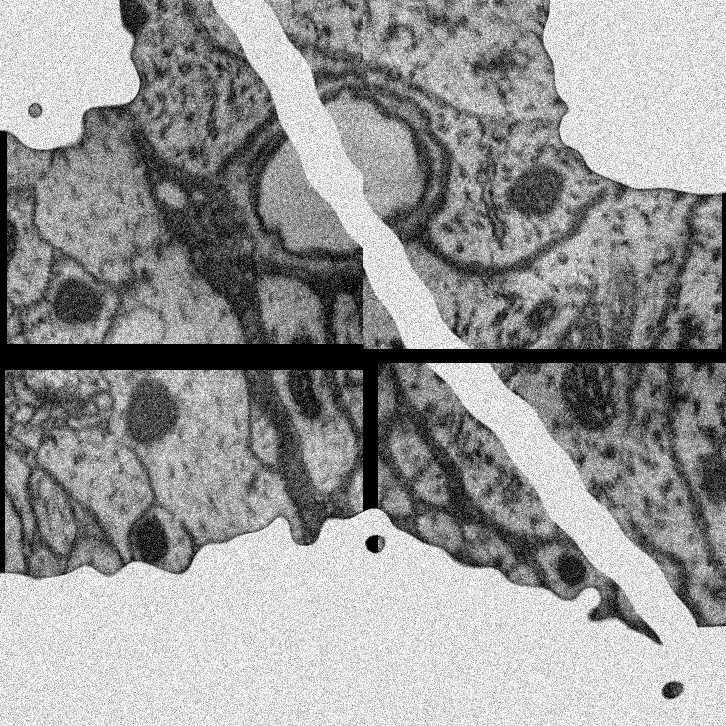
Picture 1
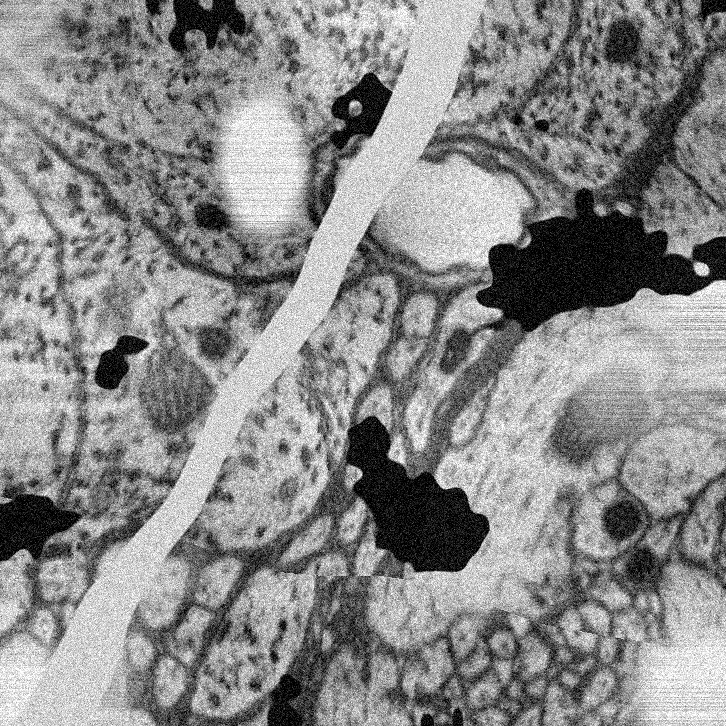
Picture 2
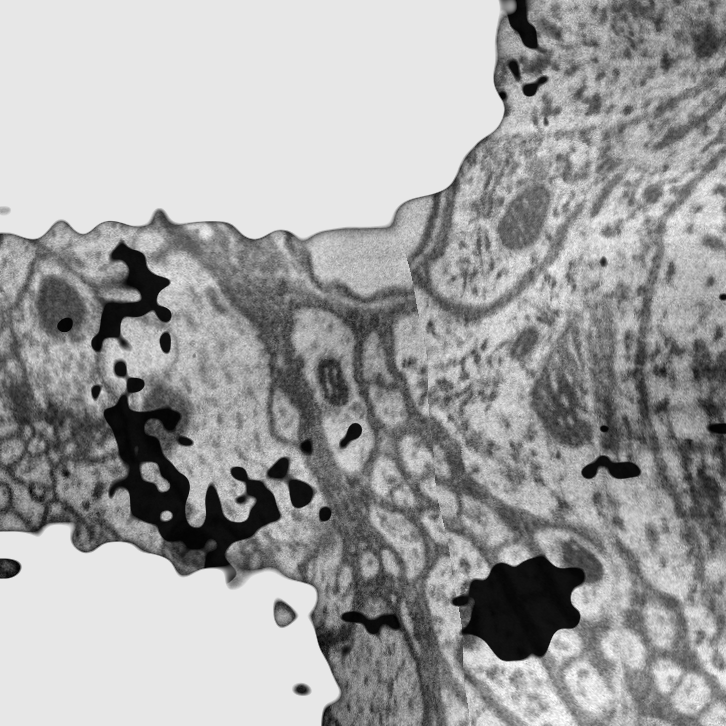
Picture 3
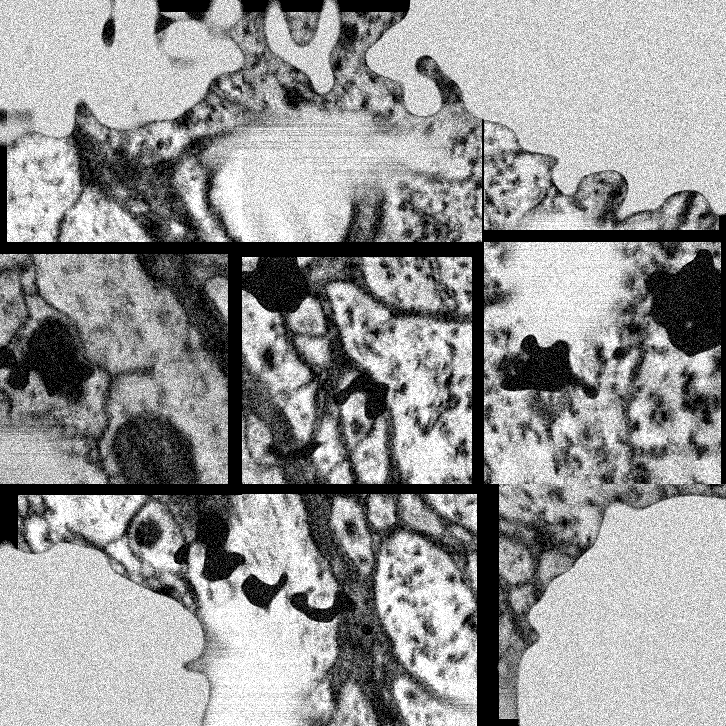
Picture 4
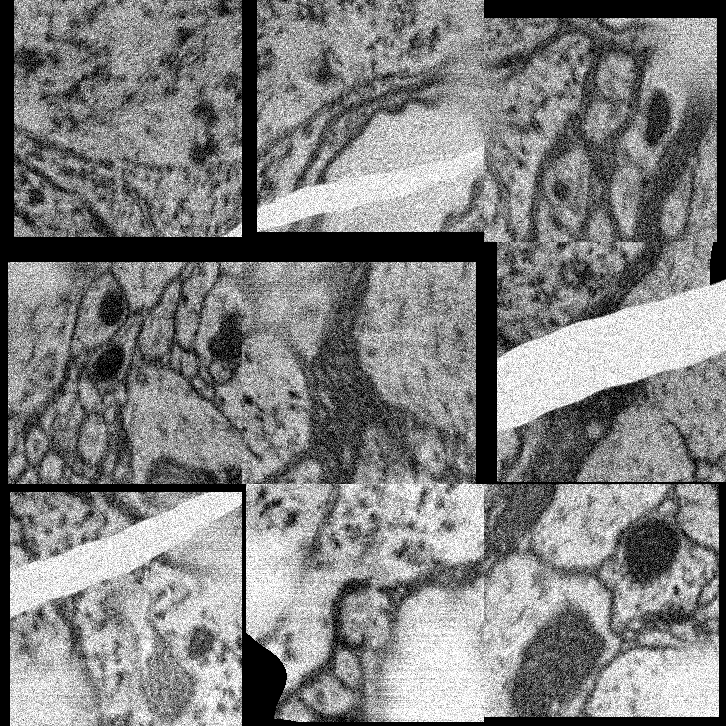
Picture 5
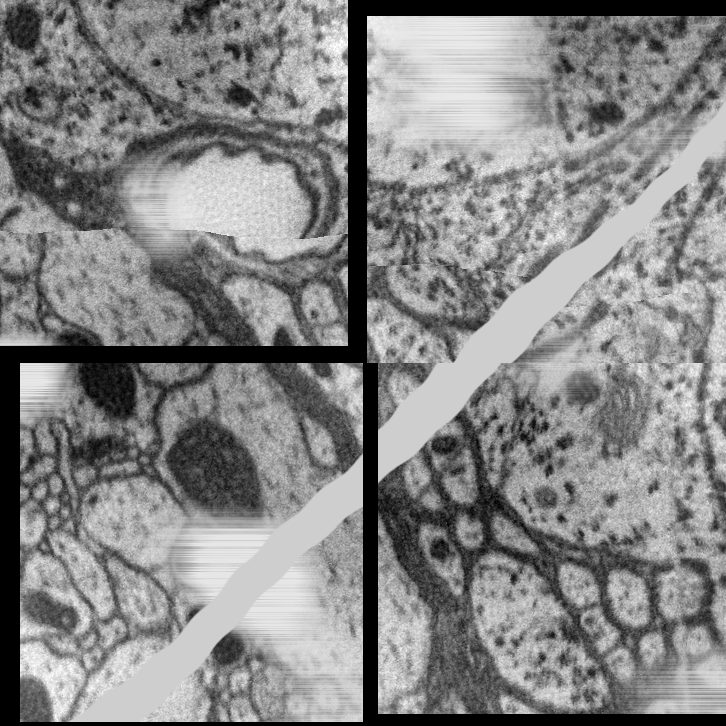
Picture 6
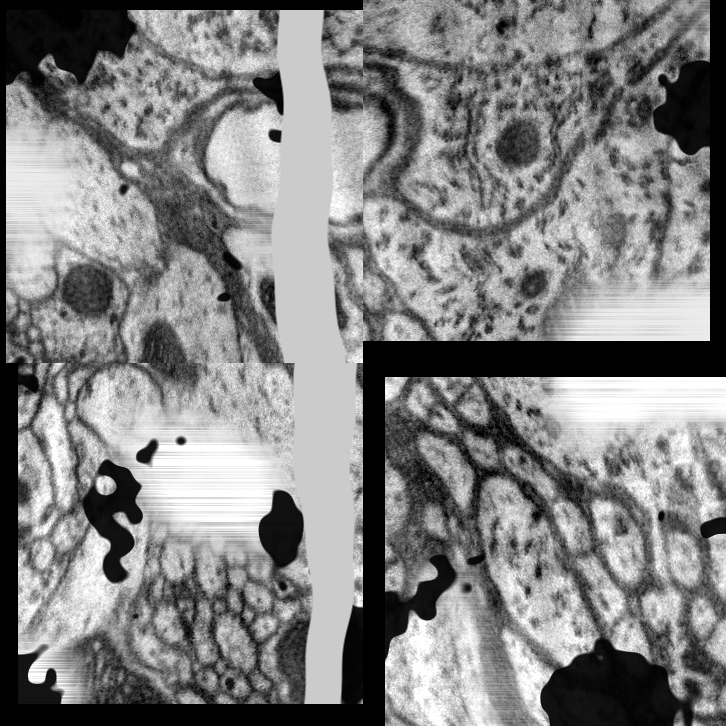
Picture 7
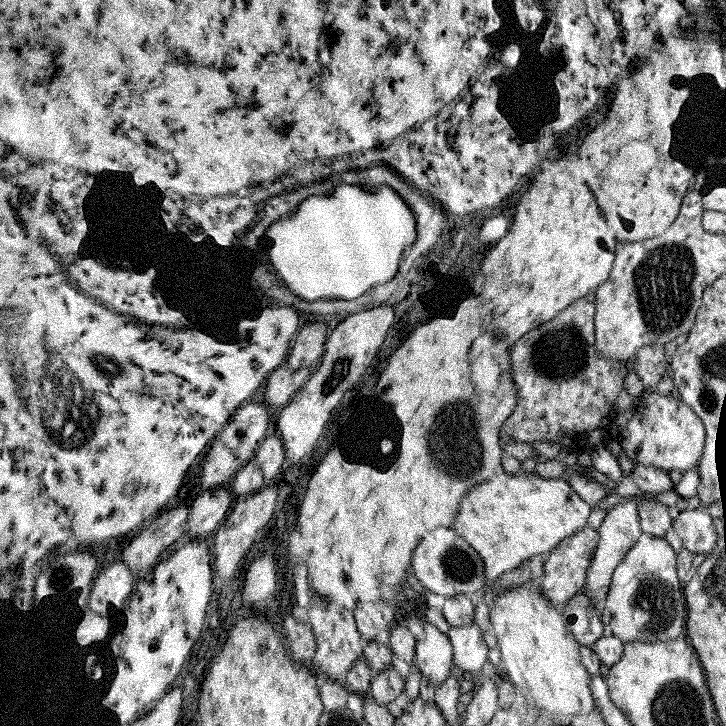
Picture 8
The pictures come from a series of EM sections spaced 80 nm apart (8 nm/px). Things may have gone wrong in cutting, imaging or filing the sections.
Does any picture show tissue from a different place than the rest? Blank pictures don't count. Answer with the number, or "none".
none

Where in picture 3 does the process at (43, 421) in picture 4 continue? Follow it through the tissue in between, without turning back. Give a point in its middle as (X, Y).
(54, 335)

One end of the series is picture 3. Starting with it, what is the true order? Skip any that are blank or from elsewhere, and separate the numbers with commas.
3, 1, 8, 7, 2, 5, 6, 4

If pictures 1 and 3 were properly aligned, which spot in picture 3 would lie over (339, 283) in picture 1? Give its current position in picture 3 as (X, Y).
(365, 318)

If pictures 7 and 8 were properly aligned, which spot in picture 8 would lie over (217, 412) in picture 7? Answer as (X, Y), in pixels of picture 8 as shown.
(399, 510)

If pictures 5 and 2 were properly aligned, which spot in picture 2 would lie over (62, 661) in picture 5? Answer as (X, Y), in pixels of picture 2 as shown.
(55, 344)

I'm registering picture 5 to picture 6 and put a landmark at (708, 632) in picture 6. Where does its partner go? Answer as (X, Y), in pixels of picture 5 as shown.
(341, 656)

